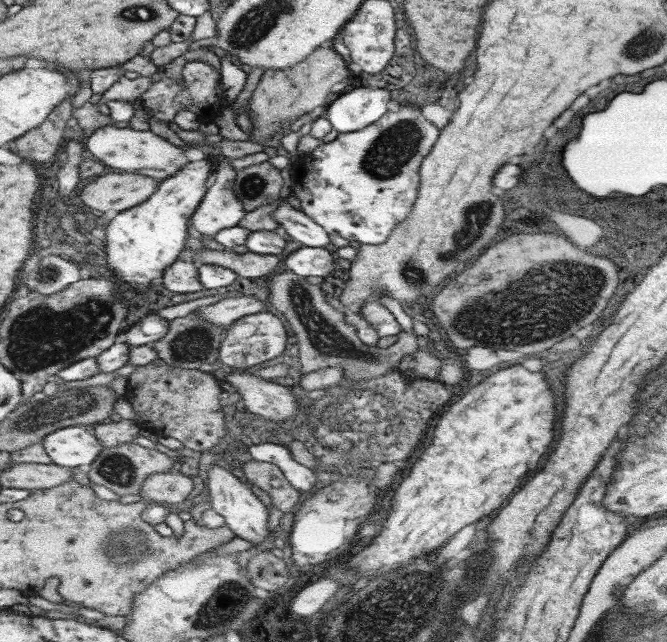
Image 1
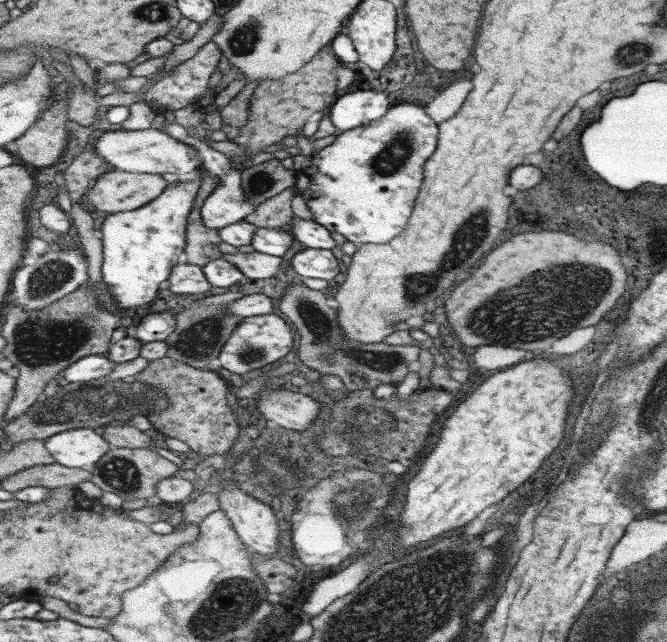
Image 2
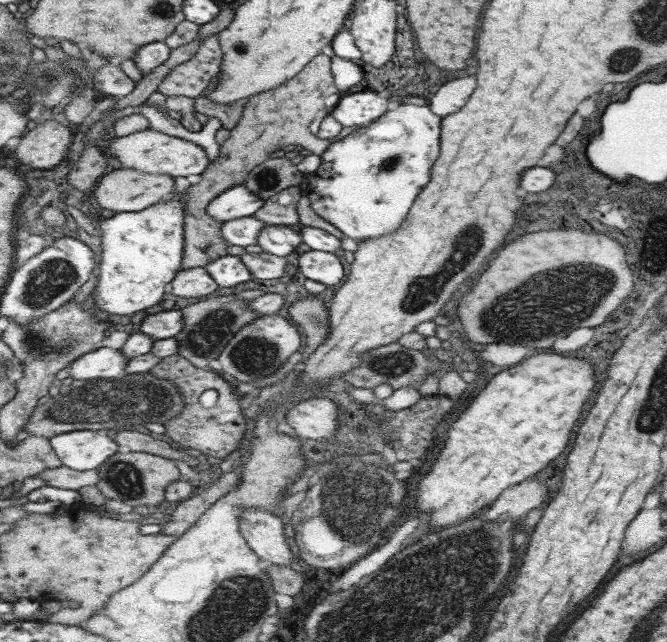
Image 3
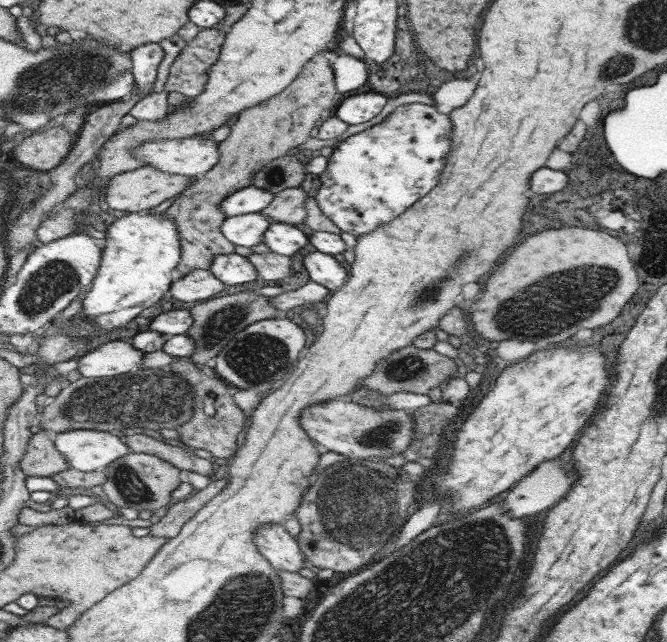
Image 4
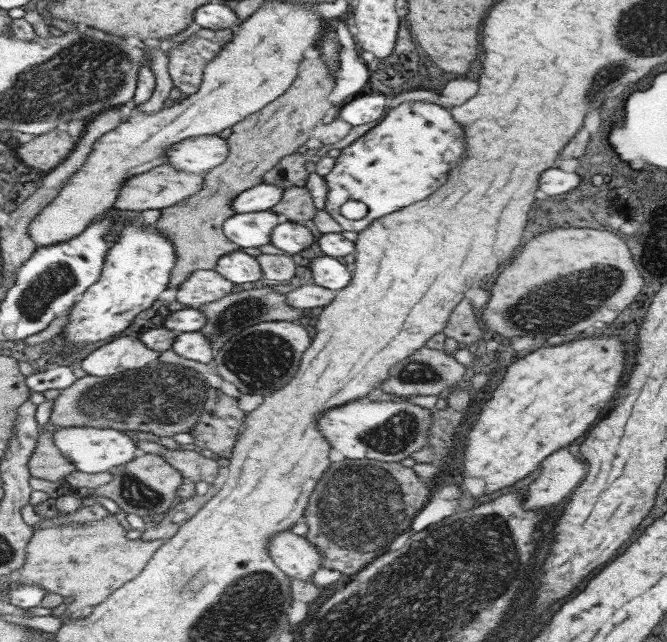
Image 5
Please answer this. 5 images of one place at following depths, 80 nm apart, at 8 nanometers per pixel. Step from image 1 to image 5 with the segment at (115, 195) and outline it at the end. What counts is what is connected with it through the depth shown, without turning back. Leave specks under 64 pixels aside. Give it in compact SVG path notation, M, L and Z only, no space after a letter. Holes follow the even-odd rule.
M162 164L161 166L152 168L149 172L142 175L132 176L122 186L119 191L118 203L115 208L125 211L136 211L140 213L144 210L160 210L171 208L175 204L181 204L185 200L189 200L190 196L202 191L204 187L205 173L197 174L196 172L183 172L170 164Z

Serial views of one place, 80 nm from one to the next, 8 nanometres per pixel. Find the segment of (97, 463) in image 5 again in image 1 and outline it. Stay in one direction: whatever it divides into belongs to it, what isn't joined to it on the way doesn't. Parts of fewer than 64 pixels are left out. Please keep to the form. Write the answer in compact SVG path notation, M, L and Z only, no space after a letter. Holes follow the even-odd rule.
M79 425L52 432L42 443L52 462L67 468L88 469L105 448L91 427Z

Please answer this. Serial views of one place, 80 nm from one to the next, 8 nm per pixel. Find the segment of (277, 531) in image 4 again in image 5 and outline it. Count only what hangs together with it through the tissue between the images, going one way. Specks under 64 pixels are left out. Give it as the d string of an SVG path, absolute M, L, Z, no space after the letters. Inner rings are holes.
M285 531L275 536L270 548L271 557L289 577L310 581L311 576L324 567L323 548L293 532Z

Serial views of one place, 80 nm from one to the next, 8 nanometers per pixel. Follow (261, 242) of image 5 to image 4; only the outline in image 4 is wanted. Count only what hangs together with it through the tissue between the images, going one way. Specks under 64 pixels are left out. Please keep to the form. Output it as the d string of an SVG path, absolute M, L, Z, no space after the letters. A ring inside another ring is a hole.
M260 213L227 217L222 224L224 235L237 246L251 248L255 244L264 242L264 232L273 224L274 220Z

